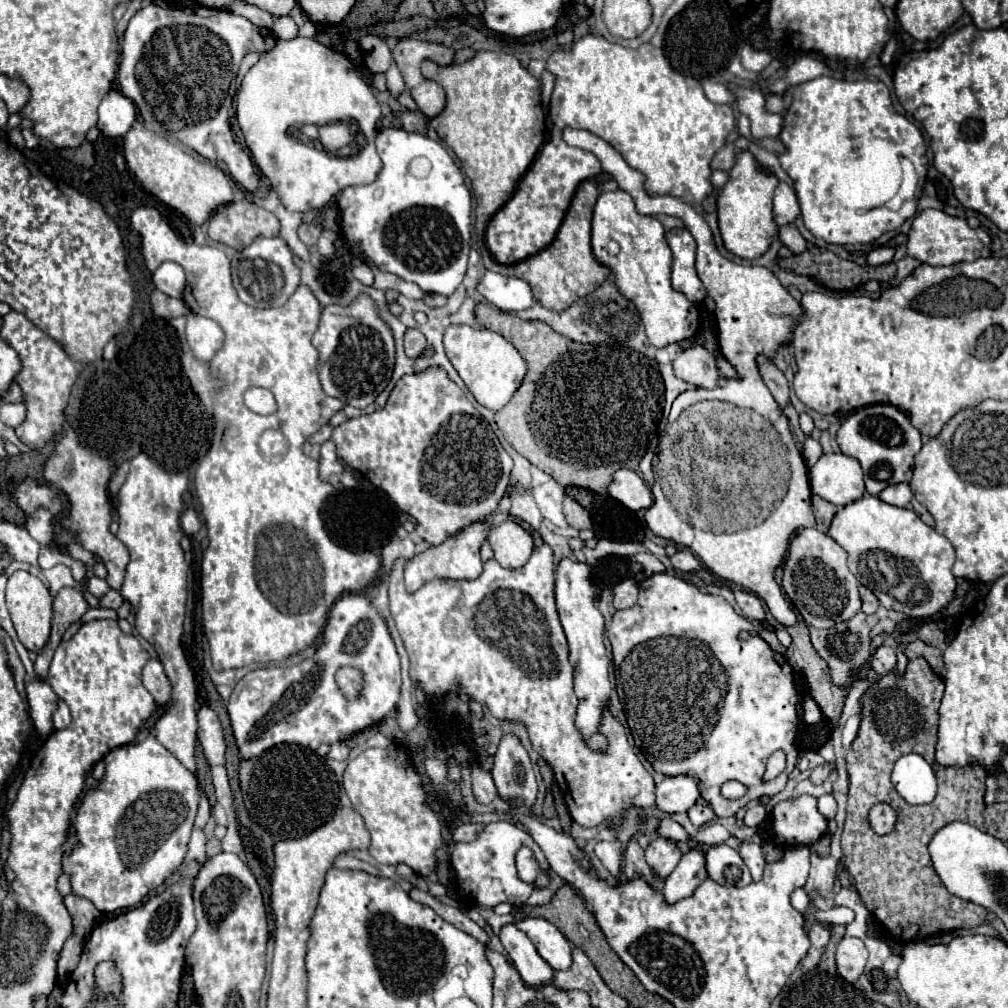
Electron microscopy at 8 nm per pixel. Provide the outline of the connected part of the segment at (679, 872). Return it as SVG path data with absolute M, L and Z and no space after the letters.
M689 850L677 868L671 872L671 876L665 880L663 896L667 904L675 904L677 900L683 900L695 892L695 888L707 878L705 870L705 858L701 850Z

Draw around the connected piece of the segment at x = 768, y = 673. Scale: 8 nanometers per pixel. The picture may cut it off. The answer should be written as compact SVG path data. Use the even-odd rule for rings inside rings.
M661 572L641 584L635 606L613 614L613 622L607 630L613 646L617 694L621 698L635 746L657 772L665 776L685 774L701 780L701 798L711 804L719 818L735 816L735 812L747 802L781 792L799 758L795 748L795 732L799 724L797 704L801 696L793 684L791 666L785 656L773 652L769 644L757 636L759 626L761 624L757 622L741 618L725 598L703 594L683 578ZM741 632L749 632L747 642L739 638ZM777 750L785 752L787 766L777 778L765 782L763 774L767 760ZM727 780L745 784L745 796L725 800L721 796L721 786Z

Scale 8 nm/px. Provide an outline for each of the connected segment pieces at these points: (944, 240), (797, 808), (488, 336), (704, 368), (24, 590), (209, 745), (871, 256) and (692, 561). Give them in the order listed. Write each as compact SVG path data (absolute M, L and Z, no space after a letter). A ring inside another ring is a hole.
M927 208L911 222L911 230L907 234L907 254L931 266L953 266L991 256L991 238L981 228L969 228L963 218L953 218L943 210Z
M801 796L773 808L775 840L785 846L813 844L827 830L827 820L817 810L817 798Z
M449 326L443 342L451 364L481 406L497 412L511 400L511 396L521 386L527 372L525 360L519 356L515 346L507 342L501 334L495 334L487 328Z
M691 346L683 350L683 354L675 358L673 370L677 378L707 390L713 390L717 386L717 380L721 378L715 356L707 352L703 346Z
M17 570L9 576L9 582L7 582L7 608L9 608L11 620L13 620L13 626L17 630L17 636L21 640L21 644L31 652L39 652L49 640L51 602L53 602L53 596L49 594L47 586L37 576L33 576L25 570Z
M201 706L197 720L199 720L197 738L205 750L207 762L211 766L225 764L225 738L217 714L209 706Z
M877 246L875 249L872 249L866 255L866 262L869 266L879 266L882 264L887 264L893 260L893 248L888 246Z
M679 550L675 556L671 556L671 564L679 572L697 572L697 570L701 570L701 564L691 554L691 550Z

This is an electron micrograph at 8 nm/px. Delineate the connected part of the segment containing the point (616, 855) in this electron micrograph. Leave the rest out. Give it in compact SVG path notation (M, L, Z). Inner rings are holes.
M618 841L614 843L599 842L596 844L594 852L612 876L617 879L621 862L621 843Z

